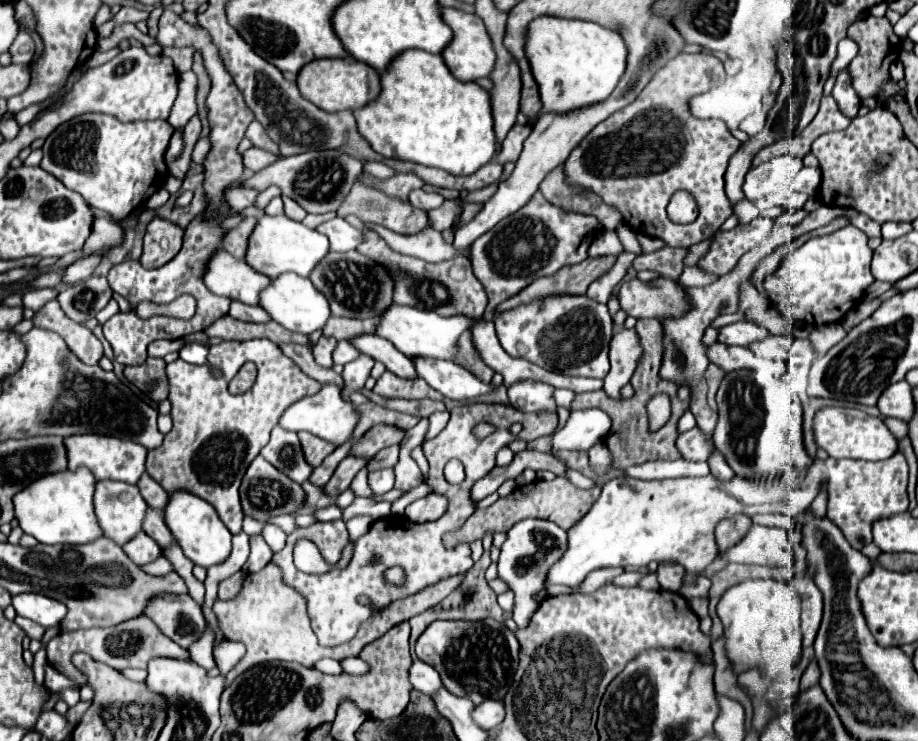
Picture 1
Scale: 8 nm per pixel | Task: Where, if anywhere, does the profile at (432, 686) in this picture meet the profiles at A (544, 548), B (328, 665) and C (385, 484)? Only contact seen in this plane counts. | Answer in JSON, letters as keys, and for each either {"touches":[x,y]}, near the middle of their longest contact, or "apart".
{"A":"apart","B":"apart","C":"apart"}

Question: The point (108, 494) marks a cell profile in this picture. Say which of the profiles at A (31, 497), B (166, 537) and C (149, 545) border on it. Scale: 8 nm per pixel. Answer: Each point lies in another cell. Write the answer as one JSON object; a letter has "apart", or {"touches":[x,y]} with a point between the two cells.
{"A":{"touches":[95,512]},"B":{"touches":[143,518]},"C":{"touches":[132,537]}}

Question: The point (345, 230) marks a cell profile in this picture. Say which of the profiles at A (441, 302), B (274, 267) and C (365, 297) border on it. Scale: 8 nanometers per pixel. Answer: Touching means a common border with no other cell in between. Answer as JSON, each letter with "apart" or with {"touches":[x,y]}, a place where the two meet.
{"A":{"touches":[364,241]},"B":{"touches":[327,238]},"C":{"touches":[343,252]}}

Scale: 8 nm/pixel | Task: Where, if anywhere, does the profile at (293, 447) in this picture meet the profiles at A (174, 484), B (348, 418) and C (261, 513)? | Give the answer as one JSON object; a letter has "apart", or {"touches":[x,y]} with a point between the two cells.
{"A":{"touches":[268,440]},"B":{"touches":[286,429]},"C":{"touches":[279,469]}}

